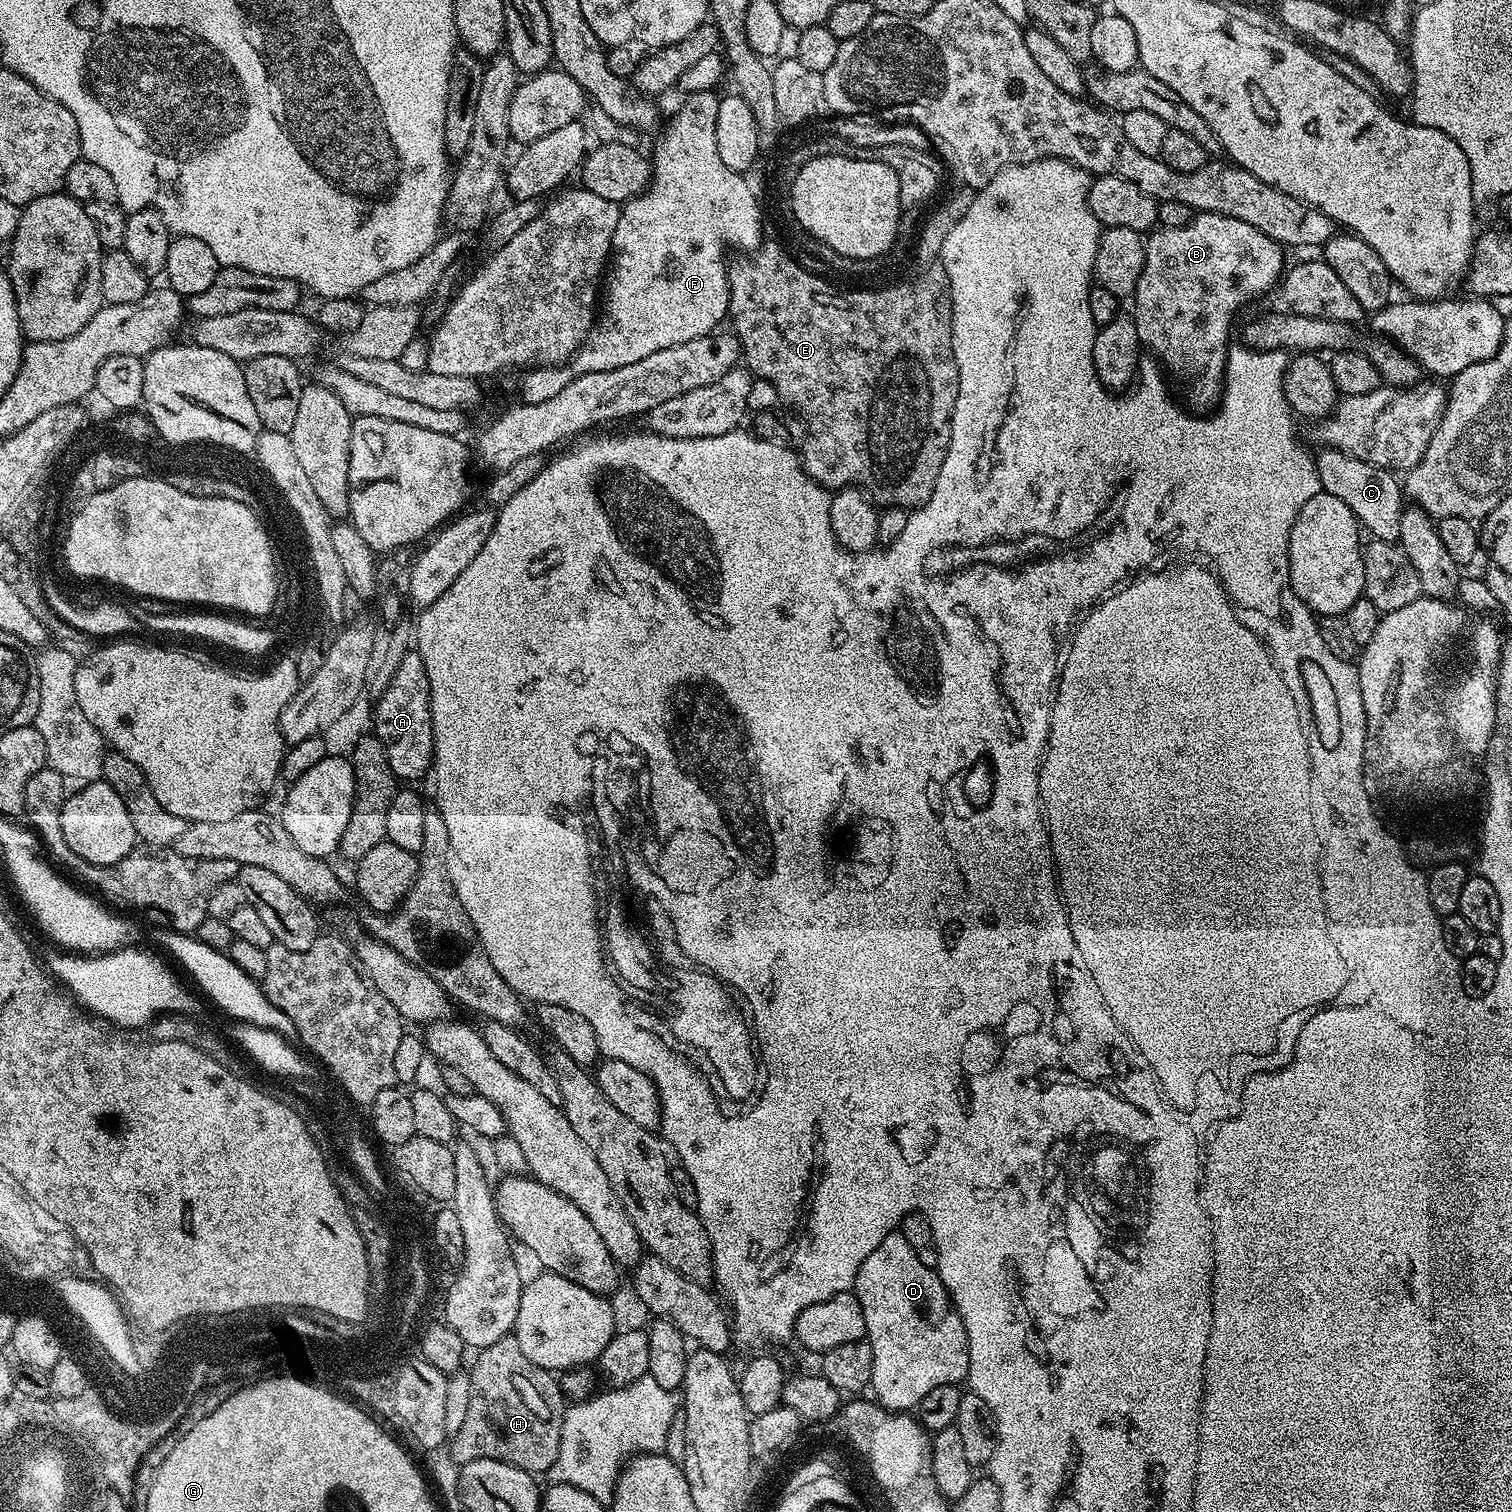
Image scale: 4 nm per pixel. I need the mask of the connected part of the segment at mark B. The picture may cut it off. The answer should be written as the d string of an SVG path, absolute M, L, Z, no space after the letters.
M1196 212L1191 222L1186 226L1178 226L1177 228L1157 227L1155 231L1147 237L1144 246L1142 274L1138 278L1135 293L1130 300L1130 303L1132 303L1130 315L1134 326L1138 326L1138 338L1140 339L1141 345L1143 345L1147 351L1149 348L1149 350L1153 352L1149 353L1151 353L1169 373L1172 371L1173 374L1184 383L1184 396L1188 399L1186 404L1189 409L1204 414L1217 407L1218 401L1224 391L1224 374L1228 367L1228 354L1230 351L1228 339L1232 336L1232 319L1235 318L1236 311L1238 311L1243 304L1248 304L1251 300L1258 299L1259 296L1270 291L1275 284L1277 287L1277 285L1281 283L1282 277L1286 271L1284 252L1285 249L1282 245L1271 240L1266 234L1262 234L1262 230L1254 230L1254 226L1250 226L1246 222L1238 222L1238 218L1230 218L1229 216L1214 214L1213 212Z

